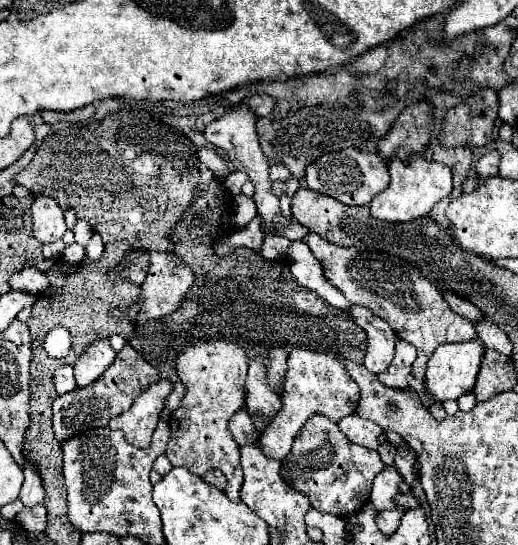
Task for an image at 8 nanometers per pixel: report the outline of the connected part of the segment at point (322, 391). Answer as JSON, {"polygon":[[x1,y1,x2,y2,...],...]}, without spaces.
{"polygon":[[296,348,288,356,288,372,284,378,284,394,282,394,282,410,278,412,276,420,268,424,268,428,260,436,260,450,268,458,282,460,290,454,292,442,300,434,302,426,306,424,308,418,314,414,322,414,332,422,338,422,340,418,354,414,356,404,358,404,358,384,348,376,344,366,334,354,320,354,320,352,310,352]]}

